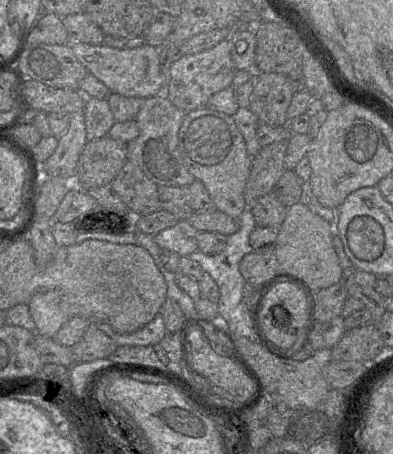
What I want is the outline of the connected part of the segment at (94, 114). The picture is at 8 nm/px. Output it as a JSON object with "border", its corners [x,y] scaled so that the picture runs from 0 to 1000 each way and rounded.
{"border":[[[216,216],[214,256],[221,311],[270,300],[293,271],[275,222],[262,216]]]}

